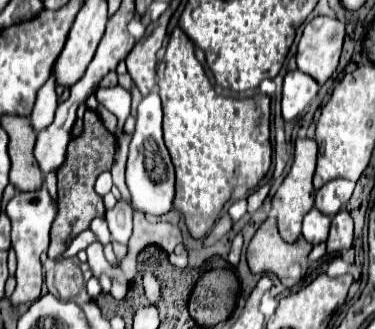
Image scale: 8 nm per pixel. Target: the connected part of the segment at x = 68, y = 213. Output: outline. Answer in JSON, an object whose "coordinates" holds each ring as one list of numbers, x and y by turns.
{"coordinates":[[88,109,84,115,84,133,68,143,66,161,58,169,58,215,50,231,50,249,48,249,50,259,60,257,68,249,72,239,90,227,90,221,96,215,104,215,104,203,102,197,96,195,94,191,94,181,102,171,108,171,112,167,114,149,116,149,116,137,104,127,96,111]]}

